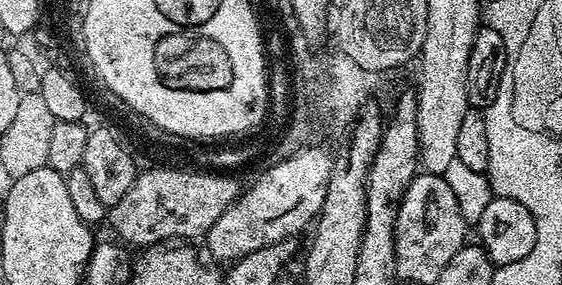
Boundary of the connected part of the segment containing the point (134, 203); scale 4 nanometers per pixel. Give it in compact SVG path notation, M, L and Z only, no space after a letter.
M160 167L149 169L146 173L145 170L138 172L127 195L123 195L123 199L108 210L108 224L113 224L114 231L122 237L120 240L126 246L148 247L189 239L185 237L204 238L215 219L219 219L219 215L223 215L223 211L227 211L229 204L239 196L237 181L229 176L233 175L194 171L192 168L184 174L164 173Z

